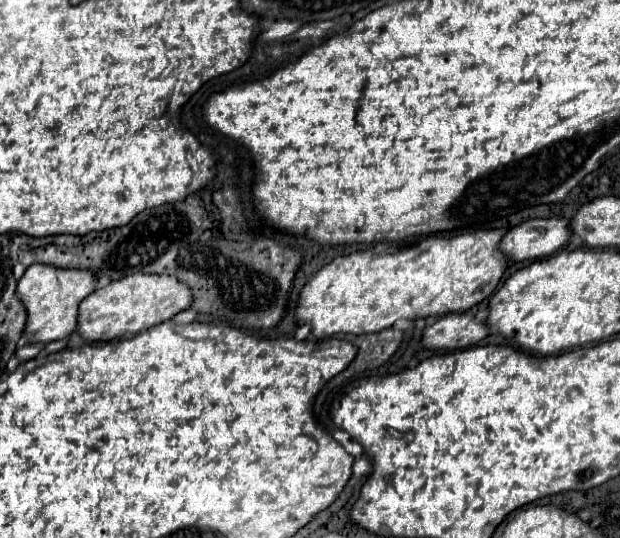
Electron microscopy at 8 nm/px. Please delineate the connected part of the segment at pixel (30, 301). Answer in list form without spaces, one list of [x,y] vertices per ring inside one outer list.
[[[32,264],[18,280],[18,298],[26,308],[28,344],[48,344],[66,338],[76,330],[76,312],[80,300],[94,290],[94,278],[86,270],[62,270],[44,264]]]

